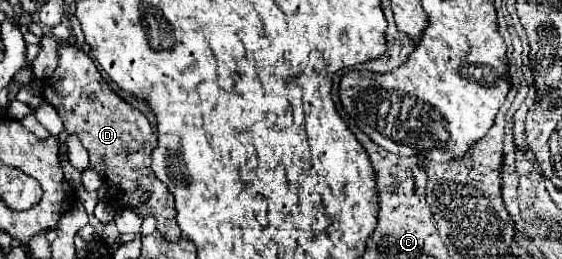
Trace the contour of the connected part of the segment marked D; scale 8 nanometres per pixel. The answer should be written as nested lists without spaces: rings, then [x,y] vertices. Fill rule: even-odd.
[[[62,44],[60,46],[60,62],[58,68],[54,70],[54,74],[46,80],[42,80],[42,94],[44,98],[58,110],[66,130],[70,134],[78,134],[82,146],[88,150],[90,154],[90,166],[102,176],[102,180],[106,184],[112,186],[114,190],[114,198],[116,202],[122,204],[122,208],[132,206],[130,210],[134,214],[138,214],[140,218],[144,218],[146,214],[152,214],[156,218],[156,228],[162,234],[162,238],[166,242],[178,242],[182,238],[182,232],[176,224],[176,210],[174,210],[174,202],[172,202],[172,194],[168,192],[168,188],[152,174],[150,168],[150,154],[156,148],[156,132],[150,126],[148,118],[136,110],[130,102],[126,102],[124,98],[120,98],[116,92],[112,92],[112,88],[106,84],[106,80],[102,78],[100,70],[96,68],[94,60],[84,54],[82,50],[74,50],[70,44]],[[148,194],[146,202],[140,202],[142,196]]]

